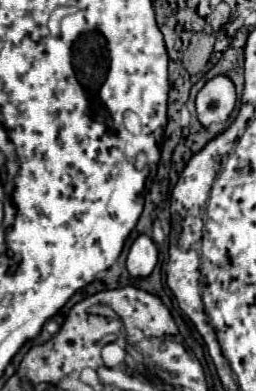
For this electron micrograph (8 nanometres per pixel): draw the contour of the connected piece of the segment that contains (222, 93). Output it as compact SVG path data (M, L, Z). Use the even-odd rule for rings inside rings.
M219 74L199 90L197 94L197 116L203 126L209 126L213 122L225 122L229 114L235 110L237 104L237 92L233 82Z

